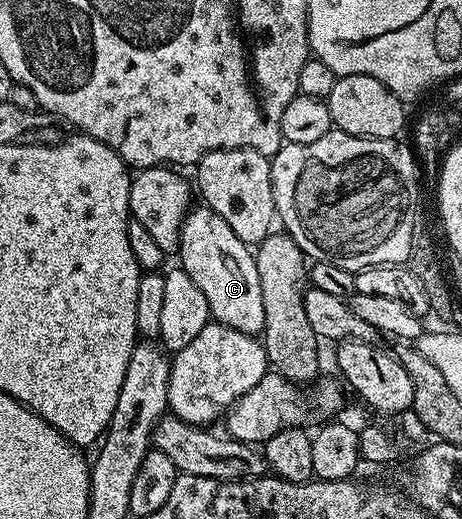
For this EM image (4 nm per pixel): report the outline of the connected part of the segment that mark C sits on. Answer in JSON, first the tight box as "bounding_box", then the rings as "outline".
{"bounding_box":[176,206,264,336],"outline":[[[204,206],[190,207],[181,223],[181,241],[177,243],[176,255],[181,256],[180,268],[199,290],[203,290],[210,317],[216,323],[231,326],[231,330],[239,330],[248,336],[264,333],[263,289],[259,287],[254,249],[244,244],[215,210]]]}

